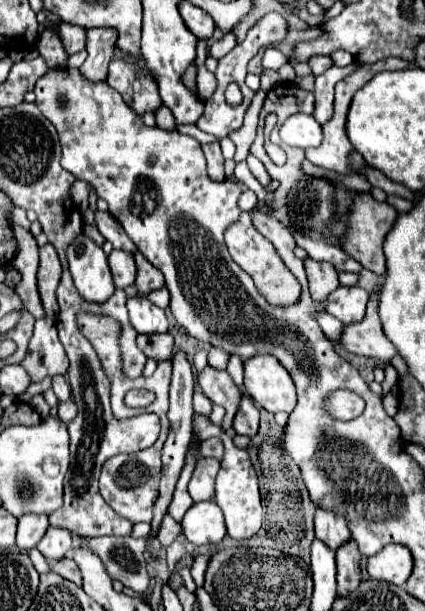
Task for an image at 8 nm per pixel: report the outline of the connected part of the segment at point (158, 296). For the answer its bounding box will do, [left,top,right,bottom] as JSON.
[147,287,169,309]

